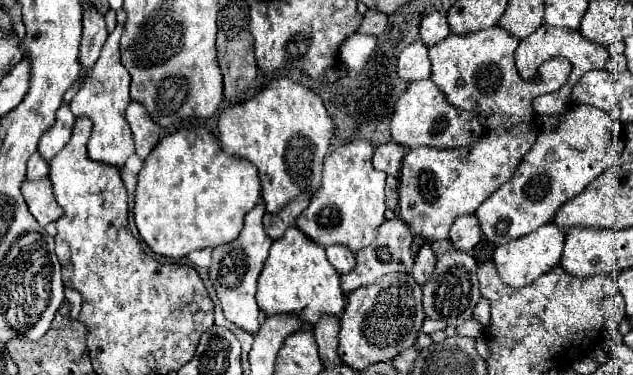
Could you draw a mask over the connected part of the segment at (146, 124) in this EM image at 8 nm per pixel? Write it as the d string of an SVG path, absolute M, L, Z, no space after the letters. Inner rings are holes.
M130 102L130 106L126 108L126 120L128 120L128 126L134 136L136 156L144 162L146 156L152 152L152 148L160 140L160 126L152 124L150 116L138 102Z

